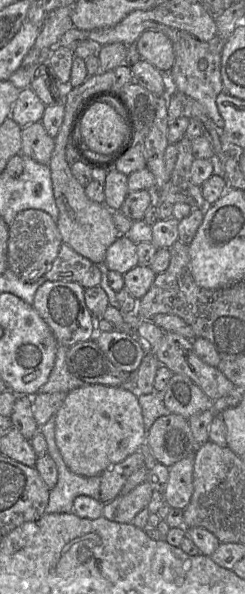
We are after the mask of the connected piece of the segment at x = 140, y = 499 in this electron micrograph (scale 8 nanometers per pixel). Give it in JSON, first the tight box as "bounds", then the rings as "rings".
{"bounds":[103,482,154,524],"rings":[[[148,482],[136,486],[126,495],[118,495],[103,505],[103,516],[110,521],[132,524],[134,517],[147,509],[154,489]]]}

